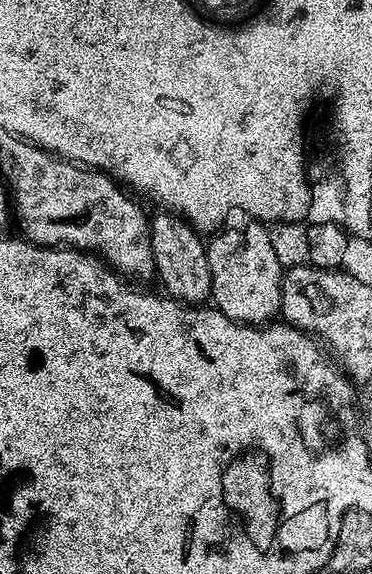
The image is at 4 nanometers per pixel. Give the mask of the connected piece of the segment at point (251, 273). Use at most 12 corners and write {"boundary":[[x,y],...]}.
{"boundary":[[260,221],[205,249],[212,306],[236,323],[281,310],[283,266]]}

